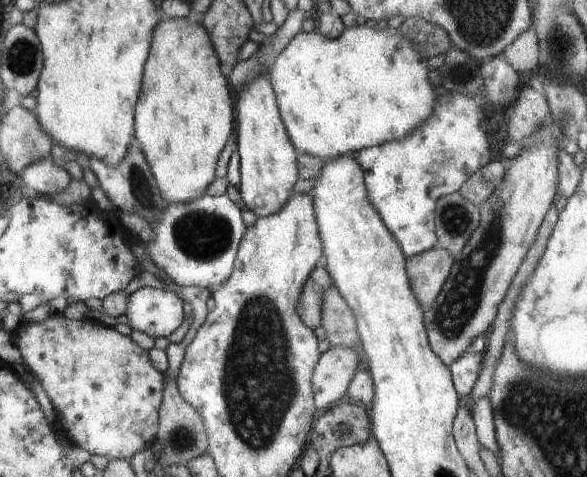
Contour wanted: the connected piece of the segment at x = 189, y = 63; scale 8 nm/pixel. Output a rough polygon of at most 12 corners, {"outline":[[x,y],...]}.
{"outline":[[153,29],[134,133],[168,203],[203,196],[236,128],[211,37]]}

